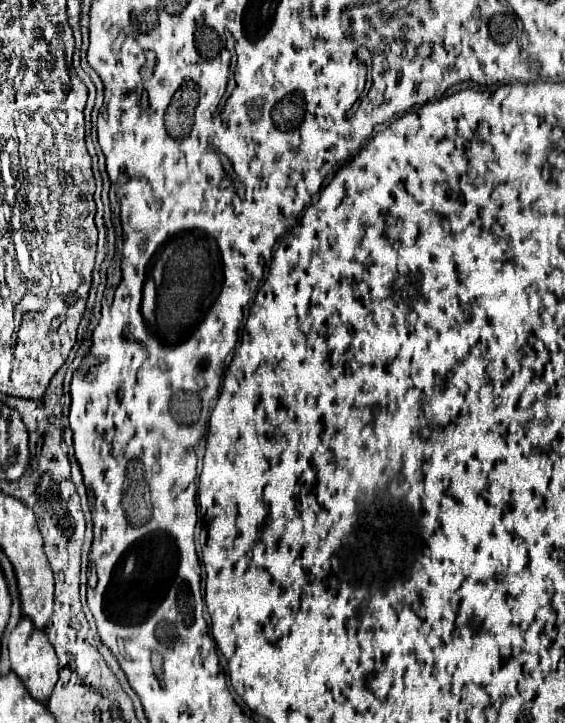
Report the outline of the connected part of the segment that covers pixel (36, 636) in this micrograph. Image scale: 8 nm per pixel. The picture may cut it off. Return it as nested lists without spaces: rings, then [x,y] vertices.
[[[22,617],[20,623],[14,627],[14,631],[10,633],[8,647],[10,647],[12,671],[22,679],[22,683],[26,685],[30,695],[34,695],[34,699],[46,703],[46,699],[52,695],[52,689],[58,681],[58,657],[54,653],[54,647],[50,645],[46,633],[36,629],[28,617]]]

